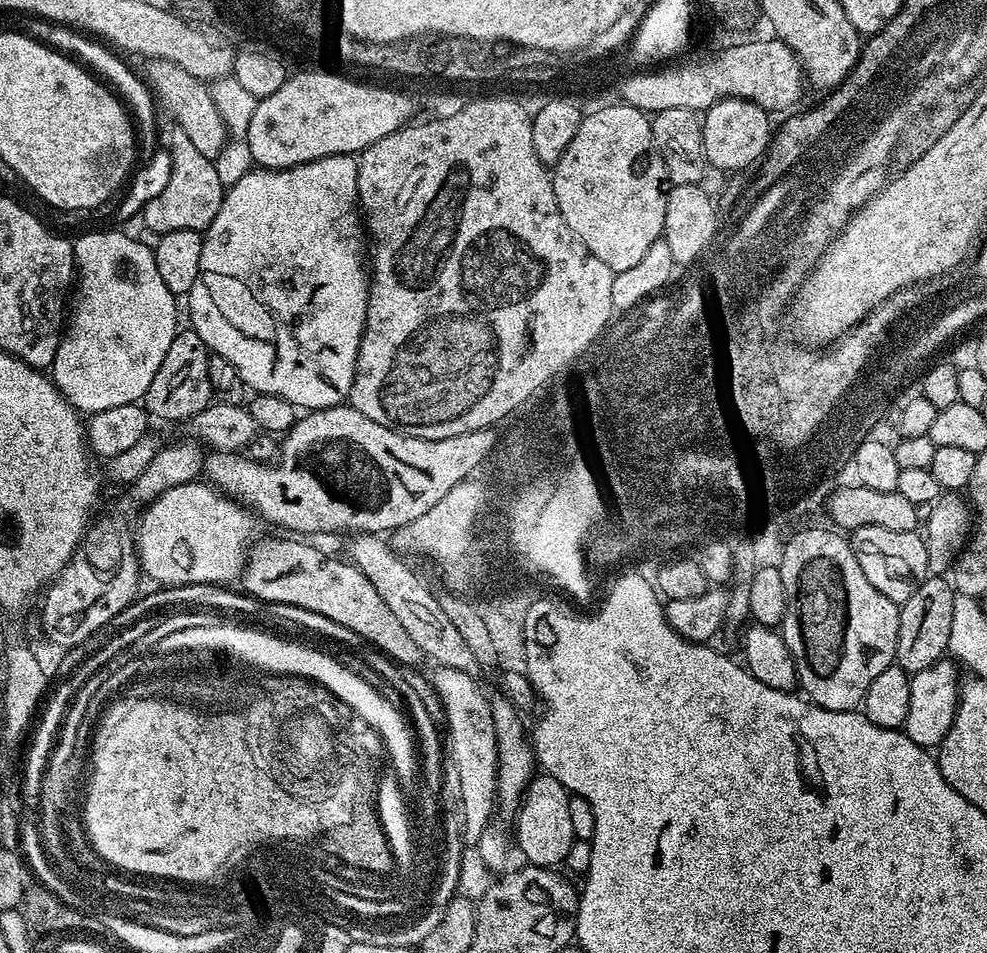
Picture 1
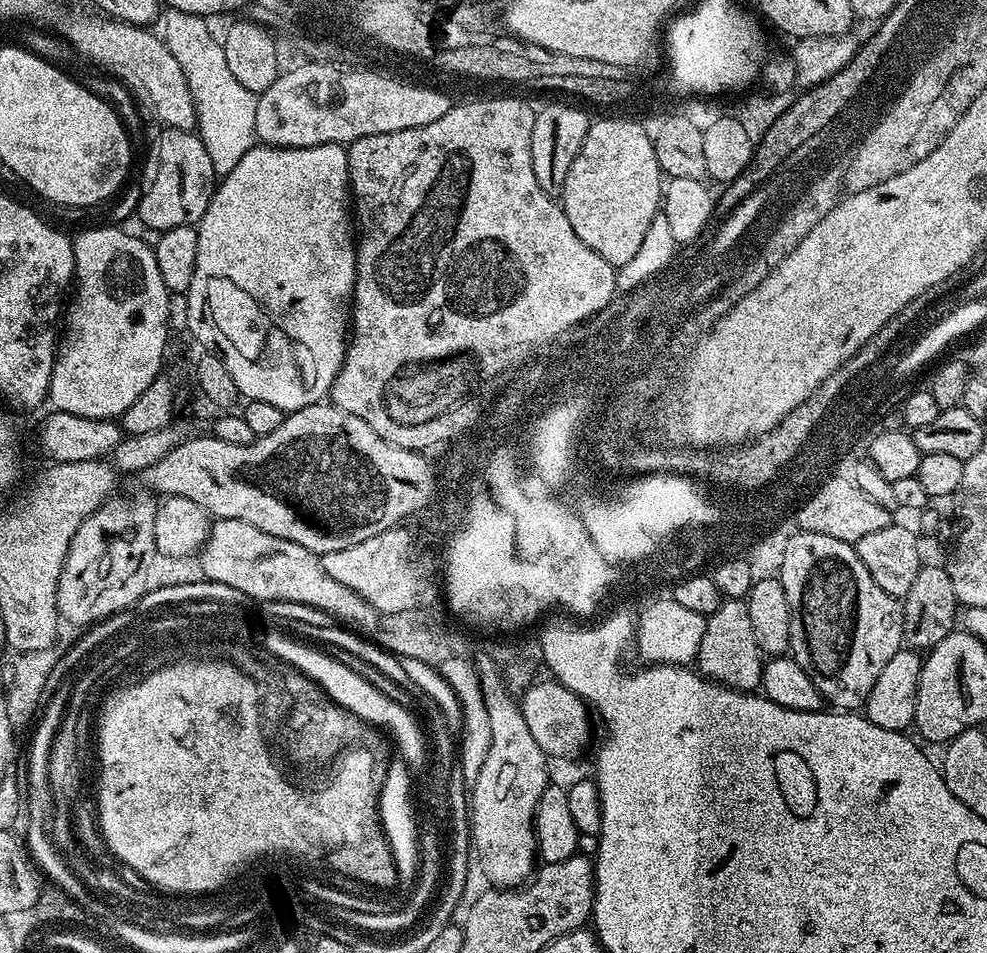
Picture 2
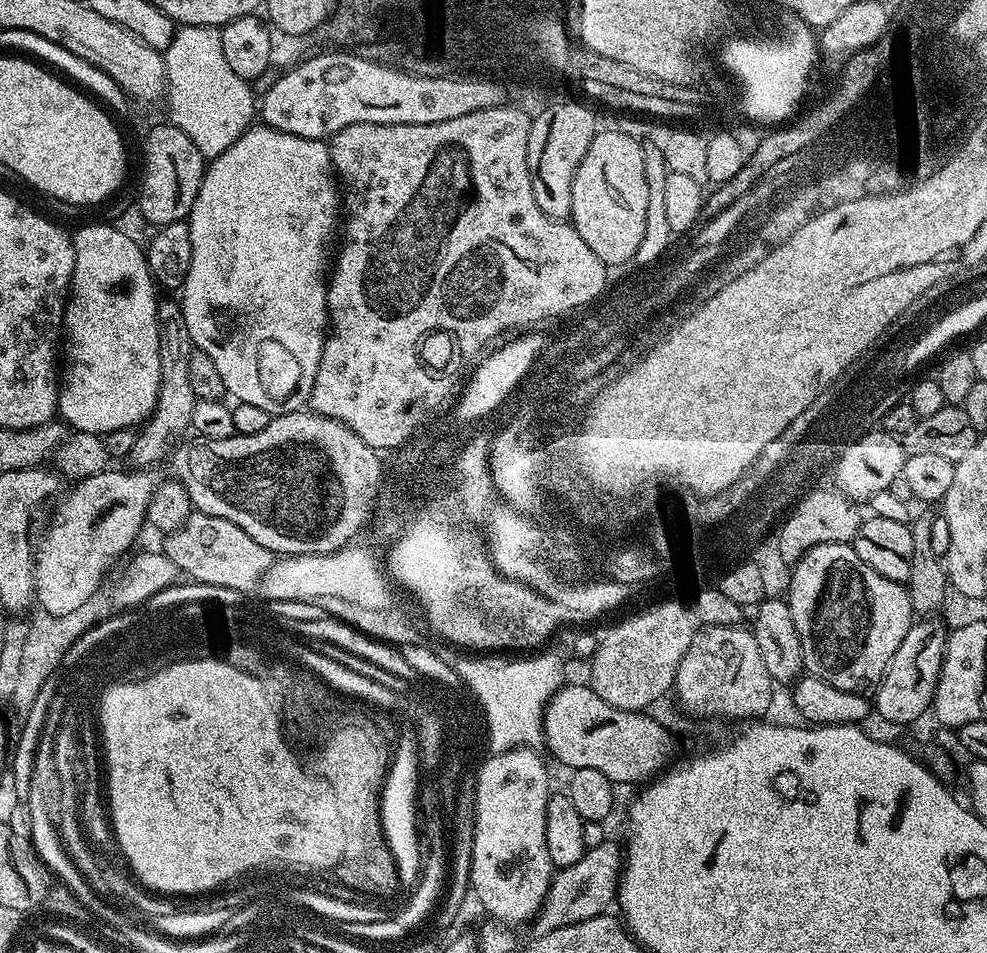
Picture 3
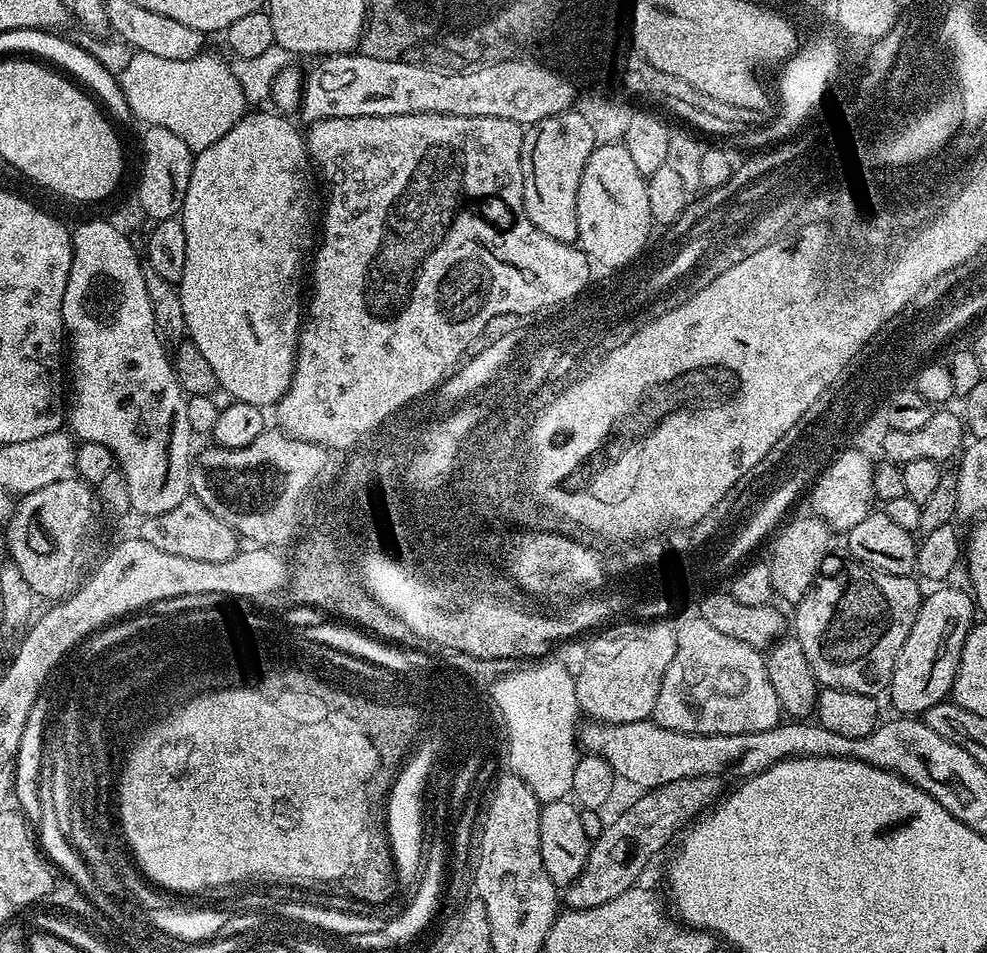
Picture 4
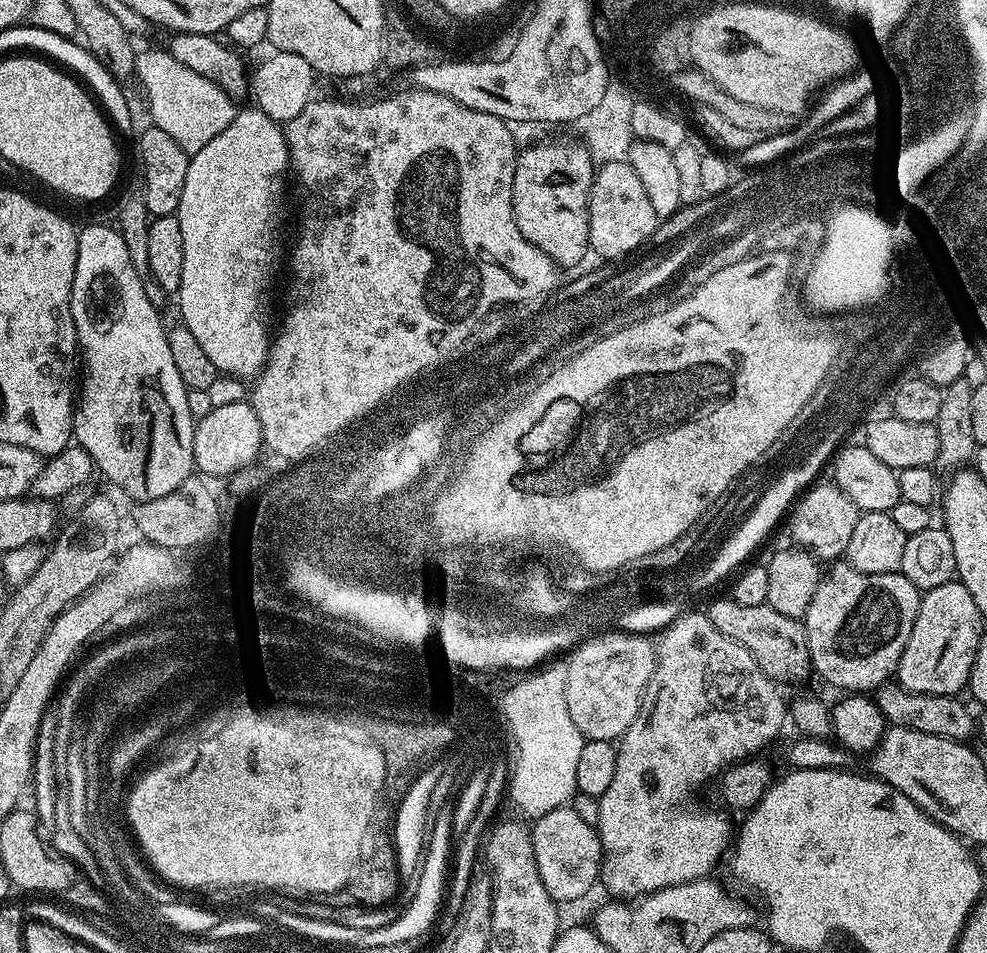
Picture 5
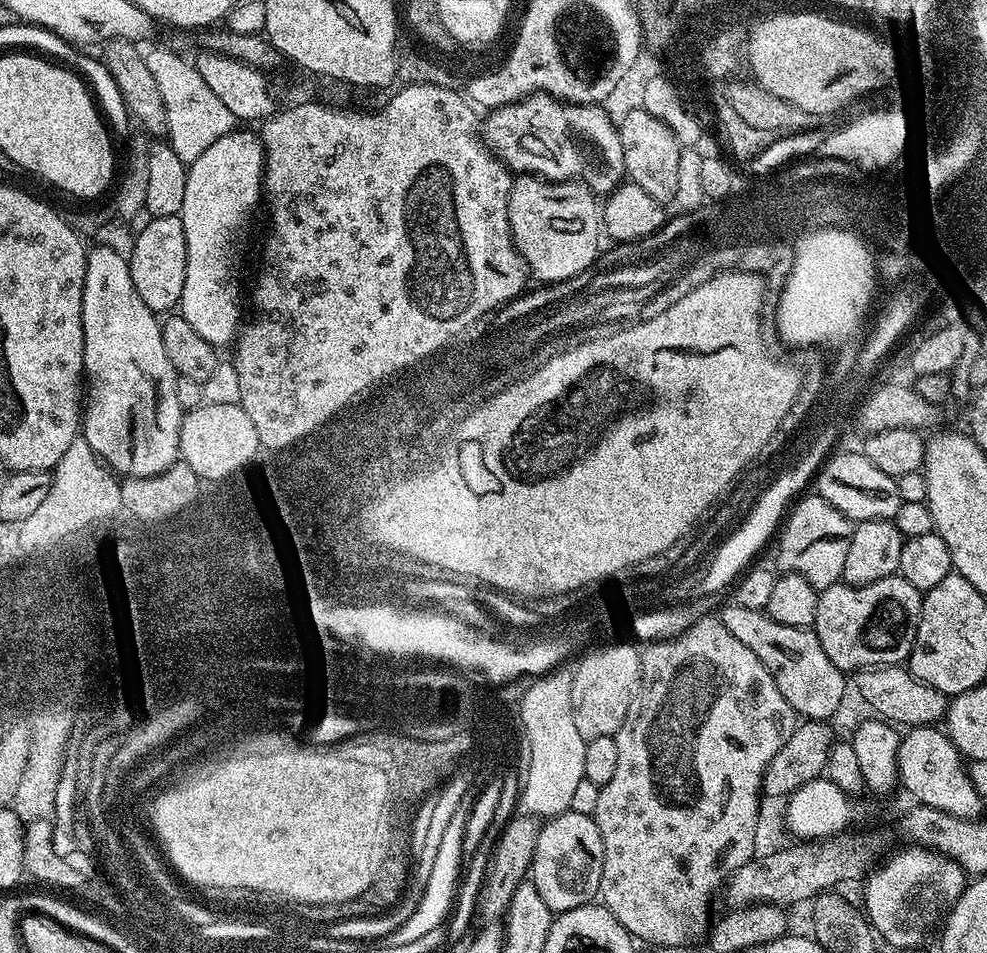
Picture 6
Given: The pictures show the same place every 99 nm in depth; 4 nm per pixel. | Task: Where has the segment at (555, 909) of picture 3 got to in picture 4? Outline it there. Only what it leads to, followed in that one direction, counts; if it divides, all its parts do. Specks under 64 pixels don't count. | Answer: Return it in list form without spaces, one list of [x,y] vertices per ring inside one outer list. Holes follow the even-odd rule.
[[[688,776],[640,794],[613,824],[601,830],[600,837],[592,840],[592,849],[586,858],[586,866],[582,866],[582,874],[563,889],[563,903],[565,900],[568,908],[590,910],[637,887],[639,880],[636,879],[643,874],[652,855],[667,846],[672,834],[674,836],[689,822],[707,813],[725,795],[726,788],[720,784],[723,783],[718,776]]]

